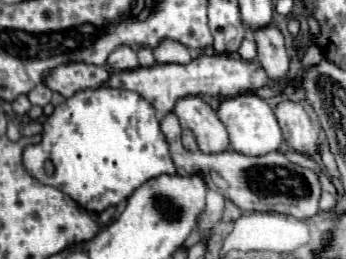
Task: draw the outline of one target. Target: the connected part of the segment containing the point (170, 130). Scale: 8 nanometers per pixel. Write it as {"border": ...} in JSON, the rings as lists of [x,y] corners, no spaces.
{"border":[[[166,114],[160,120],[160,128],[166,136],[168,150],[172,162],[178,170],[184,168],[186,174],[202,170],[206,174],[208,188],[218,190],[224,198],[232,200],[240,210],[256,210],[256,212],[280,212],[294,218],[310,218],[318,212],[320,200],[320,182],[316,172],[292,164],[282,150],[264,154],[264,156],[244,156],[234,150],[220,152],[220,154],[202,154],[202,152],[188,152],[180,142],[182,128],[178,124],[176,114]]]}

